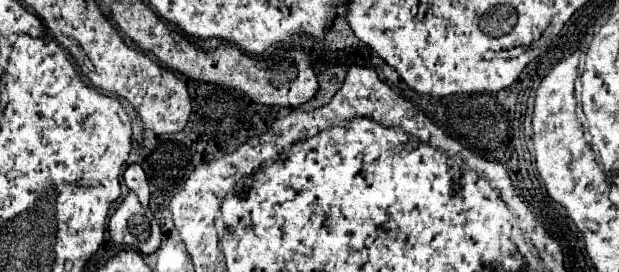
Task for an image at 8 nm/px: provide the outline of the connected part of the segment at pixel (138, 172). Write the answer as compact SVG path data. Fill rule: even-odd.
M129 163L125 173L123 173L123 179L125 179L125 185L131 191L135 191L141 205L147 207L147 203L149 203L149 185L147 185L147 177L145 177L143 167L139 163Z

